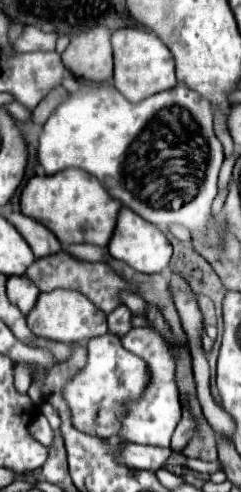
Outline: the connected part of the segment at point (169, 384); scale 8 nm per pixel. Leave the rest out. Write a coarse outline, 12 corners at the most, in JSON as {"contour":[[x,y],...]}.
{"contour":[[134,328],[122,346],[150,368],[120,436],[170,446],[182,416],[175,361],[158,332]]}

